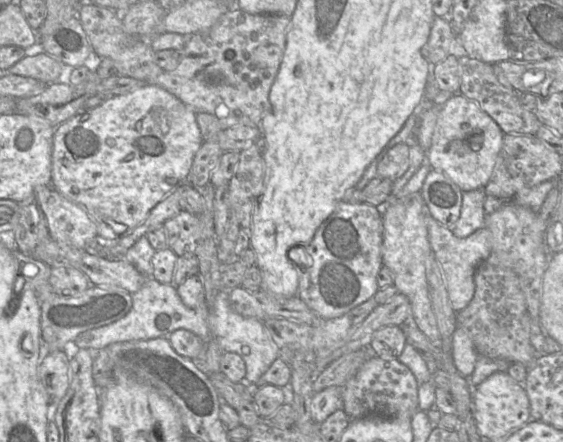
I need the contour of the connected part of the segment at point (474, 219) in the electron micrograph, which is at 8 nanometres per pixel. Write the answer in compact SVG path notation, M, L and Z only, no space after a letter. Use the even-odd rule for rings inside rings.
M484 188L464 192L458 220L448 229L459 238L465 238L485 225Z

